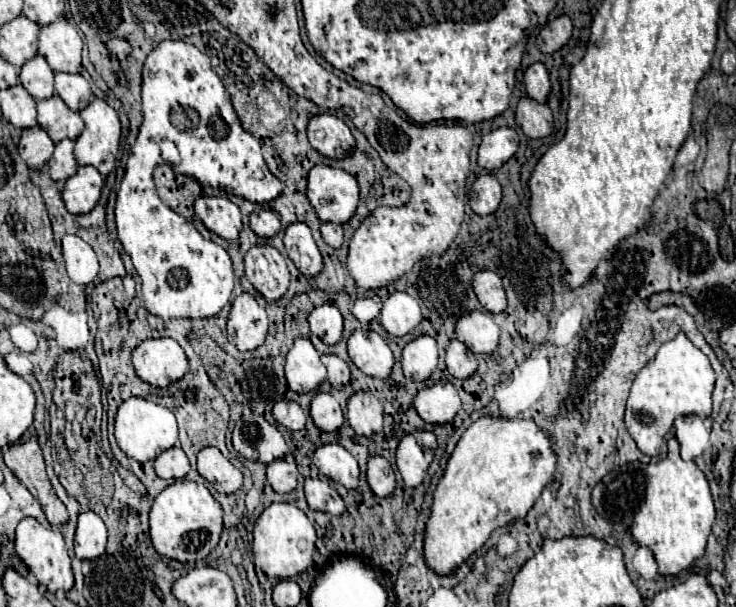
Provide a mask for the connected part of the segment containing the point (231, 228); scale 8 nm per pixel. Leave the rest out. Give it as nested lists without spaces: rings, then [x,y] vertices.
[[[199,195],[195,199],[195,215],[211,233],[227,241],[237,239],[241,231],[241,211],[229,197]]]

